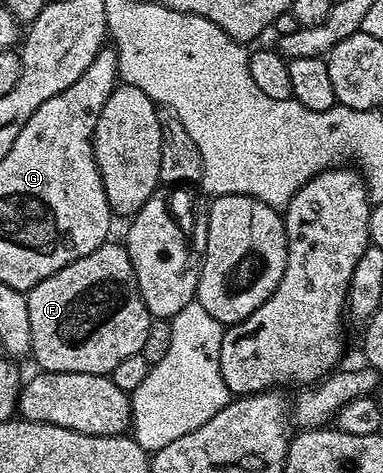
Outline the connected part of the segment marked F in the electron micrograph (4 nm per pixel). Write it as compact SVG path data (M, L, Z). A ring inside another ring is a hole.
M104 243L92 250L92 254L84 254L84 258L76 258L76 262L64 266L64 270L56 270L56 274L44 278L44 282L26 293L26 301L28 326L32 330L30 352L39 364L37 367L44 372L109 376L124 358L132 358L132 354L141 352L152 319L138 289L132 258L128 258L121 243Z

